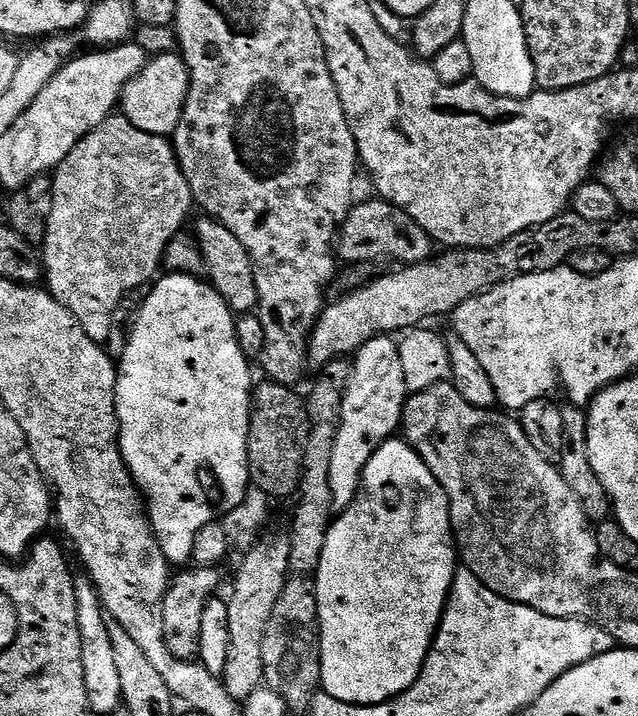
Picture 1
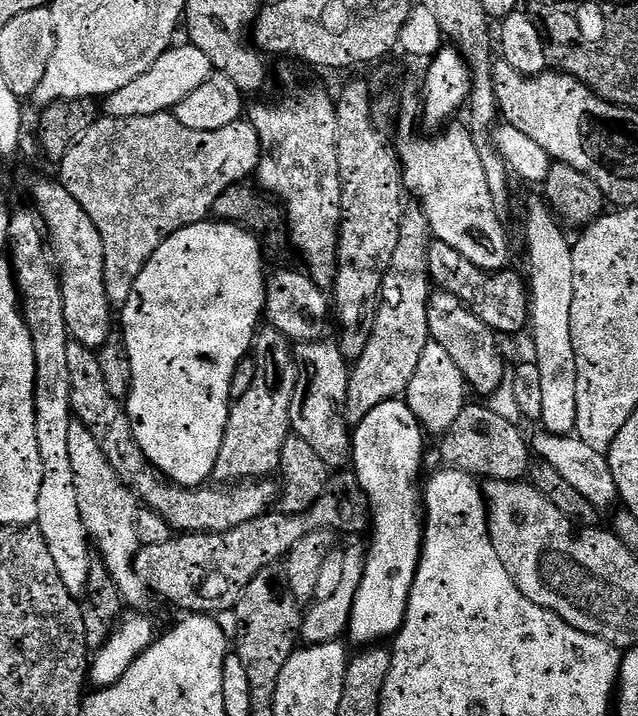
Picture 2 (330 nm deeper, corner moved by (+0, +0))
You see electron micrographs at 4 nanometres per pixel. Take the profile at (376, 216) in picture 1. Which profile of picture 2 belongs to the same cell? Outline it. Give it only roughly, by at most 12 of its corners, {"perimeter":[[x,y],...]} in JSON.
{"perimeter":[[433,239],[428,275],[497,334],[529,327],[530,284]]}

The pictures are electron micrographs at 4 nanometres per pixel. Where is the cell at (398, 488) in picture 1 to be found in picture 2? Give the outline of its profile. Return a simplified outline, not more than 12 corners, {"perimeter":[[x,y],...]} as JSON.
{"perimeter":[[400,398],[352,432],[372,507],[347,635],[404,625],[424,548],[425,429]]}

